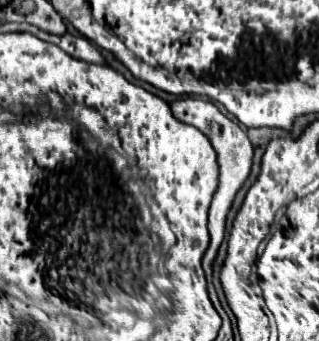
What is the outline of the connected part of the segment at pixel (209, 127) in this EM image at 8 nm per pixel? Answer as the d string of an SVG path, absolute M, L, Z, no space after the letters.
M194 94L194 98L192 98L192 96L186 96L186 98L180 98L180 100L174 100L174 102L170 102L170 110L172 110L172 114L174 114L174 116L176 116L180 122L192 124L192 126L196 126L200 132L204 132L204 134L208 136L210 144L214 146L216 154L218 154L220 178L218 178L218 190L214 192L212 206L210 206L210 218L208 218L208 230L210 230L210 248L208 248L208 252L206 252L206 256L204 256L204 262L202 262L202 266L204 266L204 270L206 270L208 286L214 286L214 284L212 284L212 260L214 260L214 256L216 256L216 252L218 252L218 248L220 248L220 244L222 244L222 238L224 238L224 222L226 222L226 214L228 214L228 210L230 210L230 204L232 204L232 200L234 200L236 192L240 190L240 186L244 184L246 176L250 174L250 166L252 166L252 144L250 144L250 140L248 140L246 132L244 132L244 130L242 130L242 128L240 128L240 126L238 126L234 120L230 120L230 117L234 117L239 122L240 120L238 120L238 118L236 118L232 112L228 112L224 104L220 104L220 102L216 102L216 100L208 98L208 96Z

